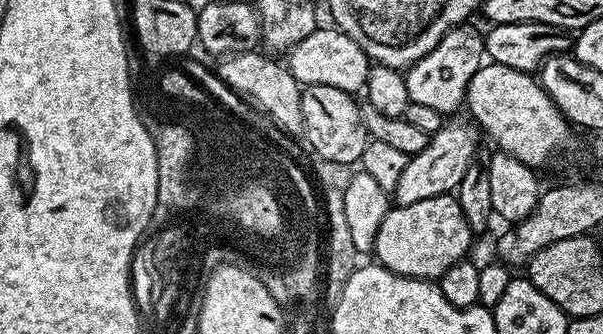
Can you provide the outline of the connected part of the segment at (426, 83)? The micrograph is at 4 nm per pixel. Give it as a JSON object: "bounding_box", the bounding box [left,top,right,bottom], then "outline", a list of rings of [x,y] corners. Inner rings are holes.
{"bounding_box":[404,24,485,116],"outline":[[[462,24],[451,28],[443,36],[443,40],[439,40],[439,44],[435,44],[435,48],[431,48],[431,52],[427,52],[427,56],[423,56],[404,71],[409,101],[415,104],[424,104],[426,108],[435,108],[435,112],[439,112],[443,116],[456,115],[453,113],[460,106],[462,109],[466,105],[465,93],[469,90],[471,76],[475,76],[475,72],[482,66],[485,57],[485,40],[482,31],[477,31],[473,24]]]}

